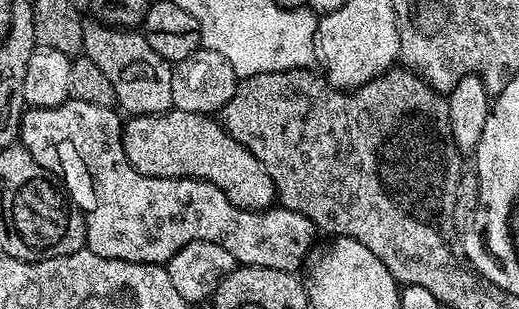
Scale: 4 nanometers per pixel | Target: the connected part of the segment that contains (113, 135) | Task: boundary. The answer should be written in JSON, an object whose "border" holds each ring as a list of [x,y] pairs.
{"border":[[[72,98],[54,108],[26,107],[21,114],[19,143],[46,172],[59,177],[69,199],[85,218],[85,247],[89,251],[99,254],[99,258],[164,266],[171,257],[179,254],[179,250],[183,250],[183,246],[202,240],[223,246],[223,250],[228,250],[237,259],[238,265],[251,268],[296,273],[297,267],[301,263],[302,267],[310,259],[313,243],[319,237],[319,230],[311,218],[280,206],[265,208],[261,212],[240,208],[230,202],[223,190],[206,180],[176,180],[139,174],[139,170],[127,162],[122,127],[122,117],[113,108],[91,106],[91,102]]]}

